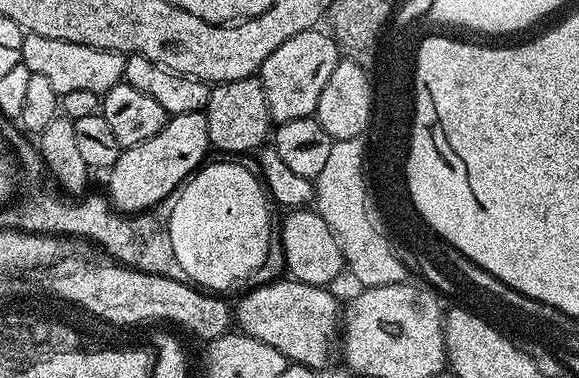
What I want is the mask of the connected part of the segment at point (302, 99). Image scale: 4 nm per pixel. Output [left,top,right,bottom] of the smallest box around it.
[260,30,340,124]

